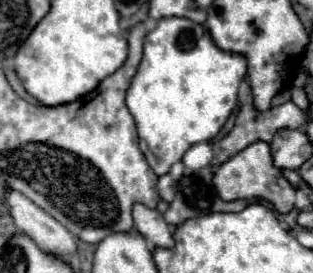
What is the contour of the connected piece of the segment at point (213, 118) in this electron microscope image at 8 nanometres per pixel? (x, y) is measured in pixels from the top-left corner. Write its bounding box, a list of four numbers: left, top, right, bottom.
[126,18,246,176]

